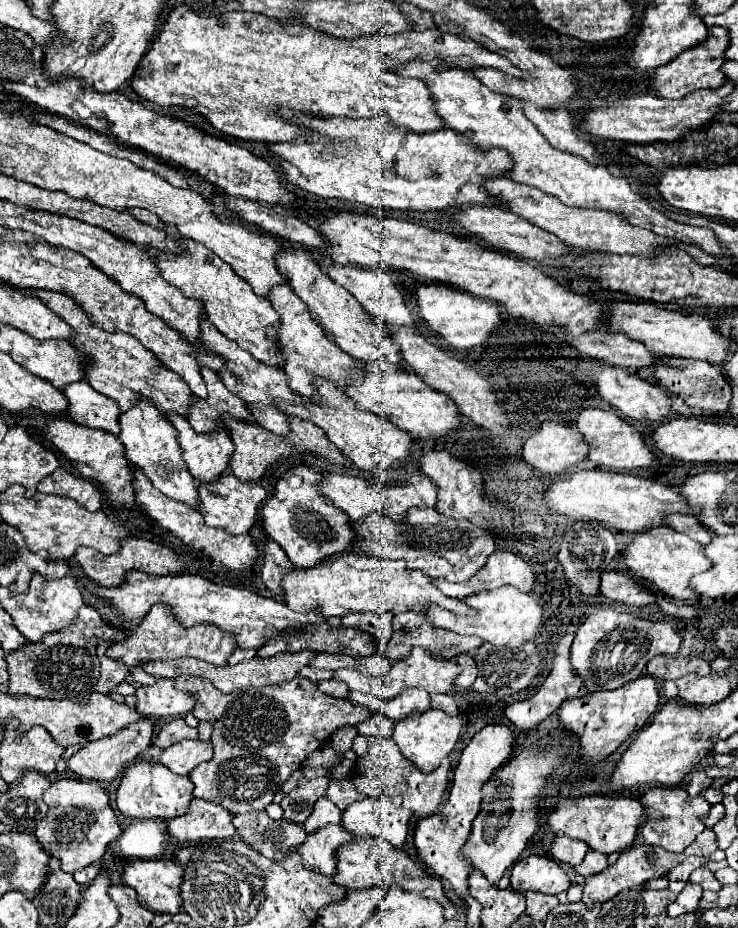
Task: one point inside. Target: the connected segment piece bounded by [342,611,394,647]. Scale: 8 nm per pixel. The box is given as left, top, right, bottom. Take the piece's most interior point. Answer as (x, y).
(378, 624)

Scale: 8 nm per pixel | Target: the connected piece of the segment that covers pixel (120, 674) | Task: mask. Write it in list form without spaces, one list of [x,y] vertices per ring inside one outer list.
[[[98,641],[98,659],[100,659],[100,679],[96,683],[96,691],[108,695],[112,687],[116,687],[118,683],[124,681],[124,677],[128,675],[126,665],[120,659],[108,657],[106,649],[110,647],[112,641]]]

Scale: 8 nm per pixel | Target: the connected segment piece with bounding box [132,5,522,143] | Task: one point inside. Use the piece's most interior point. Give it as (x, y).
(238, 75)

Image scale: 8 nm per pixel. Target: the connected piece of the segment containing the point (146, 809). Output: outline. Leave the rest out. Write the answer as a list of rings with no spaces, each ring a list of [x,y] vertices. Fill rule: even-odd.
[[[150,761],[128,765],[116,793],[118,809],[134,819],[154,819],[154,817],[172,819],[184,815],[190,807],[190,801],[192,801],[192,781],[188,777],[172,773],[162,763]]]

